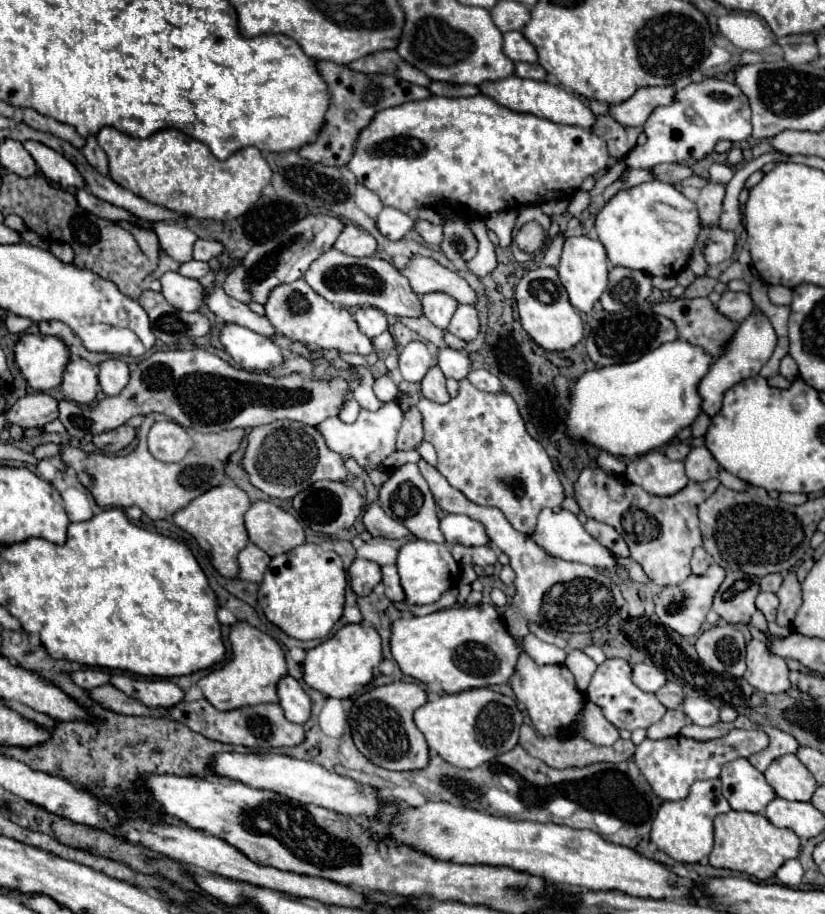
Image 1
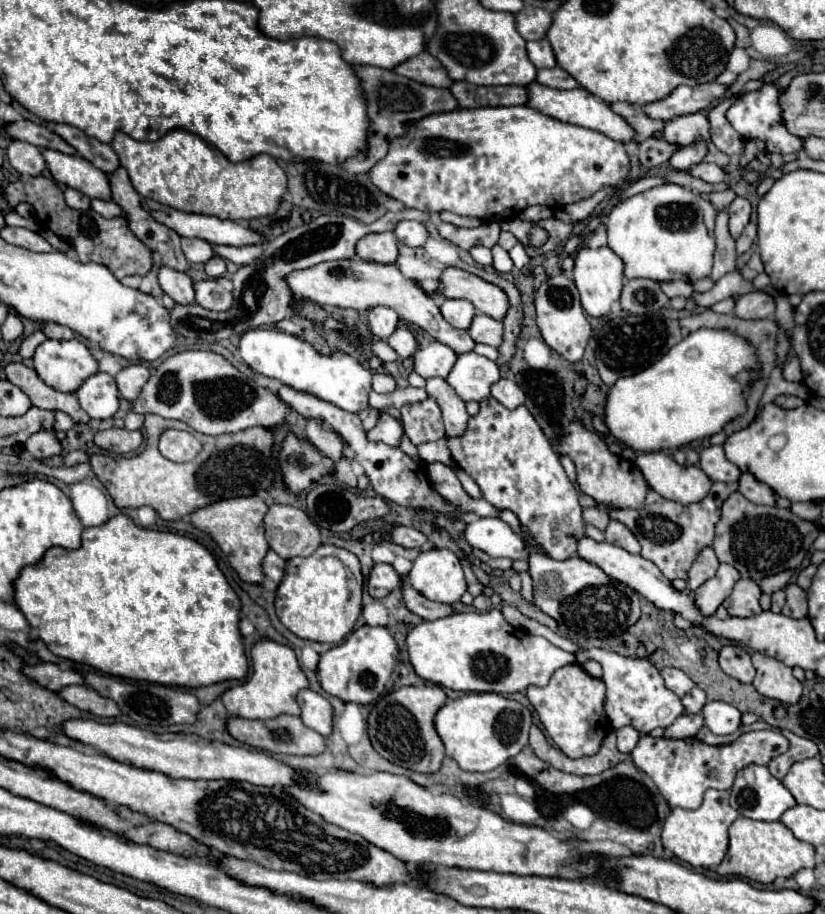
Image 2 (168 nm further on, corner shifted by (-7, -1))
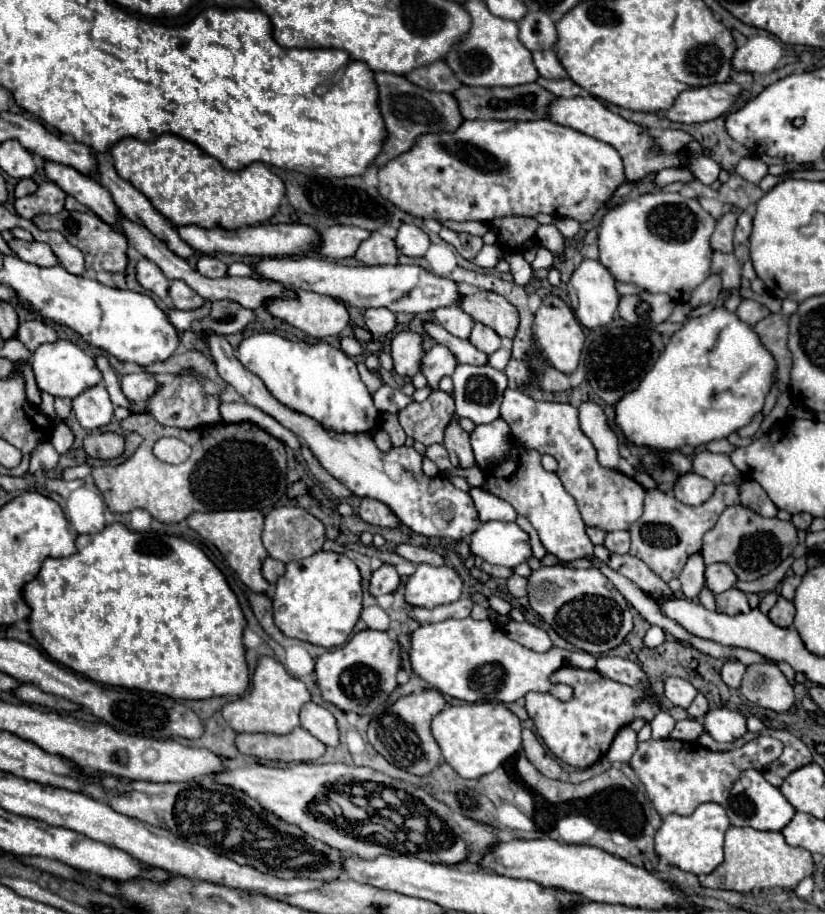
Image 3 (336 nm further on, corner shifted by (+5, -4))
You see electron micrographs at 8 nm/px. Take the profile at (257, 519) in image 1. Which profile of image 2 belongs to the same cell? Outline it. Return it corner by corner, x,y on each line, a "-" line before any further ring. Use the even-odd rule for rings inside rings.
271,505
265,515
265,535
269,547
287,559
309,557
321,545
319,527
305,511
291,505

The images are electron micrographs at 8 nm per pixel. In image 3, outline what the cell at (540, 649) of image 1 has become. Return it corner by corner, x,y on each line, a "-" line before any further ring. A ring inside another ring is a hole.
443,620
437,624
423,624
411,634
409,662
413,672
431,684
441,694
449,694
463,702
515,702
527,692
549,692
549,676
563,666
565,658
571,658
575,668
593,670
595,658
591,654
567,652
551,648
549,652
533,652
523,644
507,638
507,634
485,620

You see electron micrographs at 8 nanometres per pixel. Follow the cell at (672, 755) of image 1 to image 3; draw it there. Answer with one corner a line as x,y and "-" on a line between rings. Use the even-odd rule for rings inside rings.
757,736
741,748
729,752
713,752
697,742
679,740
647,740
639,742
629,766
635,770
637,778
643,782
649,800
661,816
679,814
689,816
703,802
723,804
729,798
731,786
739,774
747,768
763,770
767,764
777,760
783,752
783,744
773,736

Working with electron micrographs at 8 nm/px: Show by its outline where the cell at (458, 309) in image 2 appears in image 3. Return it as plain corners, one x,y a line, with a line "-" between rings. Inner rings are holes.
457,304
437,308
433,312
433,316
435,316
435,322
441,324
453,336
457,336
457,338
469,338
469,332
473,328
473,318
467,312
463,312

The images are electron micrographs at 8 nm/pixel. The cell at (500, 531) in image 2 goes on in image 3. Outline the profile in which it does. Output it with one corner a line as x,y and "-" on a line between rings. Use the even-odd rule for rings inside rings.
515,522
481,524
471,534
469,548
473,556
507,568
515,568
533,556
531,546
527,544
527,534

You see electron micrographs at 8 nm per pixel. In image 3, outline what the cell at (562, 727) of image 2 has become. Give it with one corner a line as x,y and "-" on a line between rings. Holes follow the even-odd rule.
563,666
551,676
551,684
567,684
573,688
573,698
563,702
551,692
529,692
525,696
525,708
534,722
535,732
541,736
548,750
573,768
589,768
593,762
605,756
617,730
629,724
633,718
645,718
647,722
659,712
653,702
635,704
635,698
643,694
641,688
617,684
599,676
595,670
579,670

